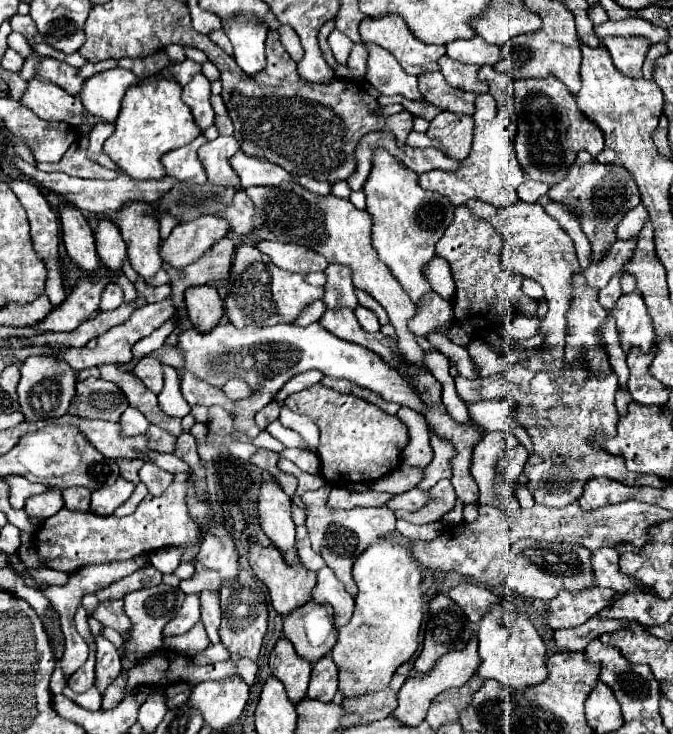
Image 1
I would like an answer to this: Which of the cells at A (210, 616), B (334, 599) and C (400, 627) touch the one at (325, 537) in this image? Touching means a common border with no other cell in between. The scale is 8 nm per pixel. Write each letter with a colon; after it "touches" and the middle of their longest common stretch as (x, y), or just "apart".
A: apart
B: touches (339, 580)
C: touches (359, 555)

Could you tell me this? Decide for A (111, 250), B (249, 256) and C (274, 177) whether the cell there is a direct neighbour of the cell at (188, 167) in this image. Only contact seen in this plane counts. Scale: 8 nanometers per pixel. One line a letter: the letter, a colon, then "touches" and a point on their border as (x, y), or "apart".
A: apart
B: apart
C: apart

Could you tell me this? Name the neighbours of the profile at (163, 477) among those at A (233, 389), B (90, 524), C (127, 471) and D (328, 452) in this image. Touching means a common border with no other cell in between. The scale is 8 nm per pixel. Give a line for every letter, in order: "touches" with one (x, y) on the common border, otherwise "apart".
A: apart
B: touches (162, 492)
C: touches (138, 472)
D: apart

